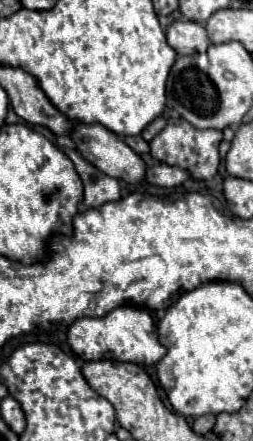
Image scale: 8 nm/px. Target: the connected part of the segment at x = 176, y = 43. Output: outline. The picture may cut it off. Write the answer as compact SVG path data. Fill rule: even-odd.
M178 19L174 21L166 31L170 47L178 55L194 55L194 53L206 53L210 39L206 35L206 29L202 23L190 21L190 19Z

